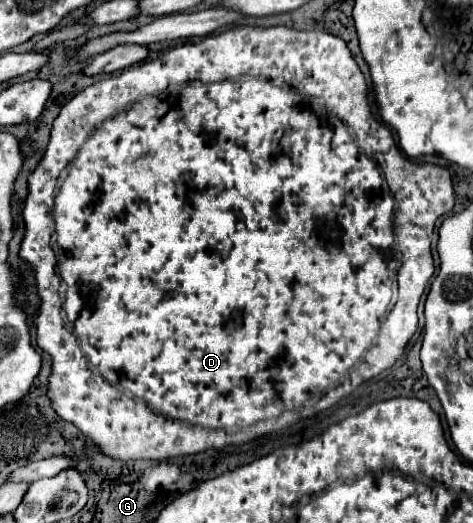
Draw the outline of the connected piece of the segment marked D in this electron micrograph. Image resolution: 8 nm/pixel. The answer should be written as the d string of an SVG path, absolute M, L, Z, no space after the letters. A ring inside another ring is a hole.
M236 25L224 33L204 37L197 43L185 42L174 45L174 49L170 49L168 53L164 53L154 61L132 65L118 77L106 77L86 87L72 101L68 101L62 107L60 115L54 119L50 143L44 151L42 161L30 175L30 183L32 183L30 193L26 197L26 207L22 211L26 223L26 237L20 247L20 257L34 265L38 295L42 301L40 313L36 315L34 323L38 327L38 347L52 355L48 397L52 401L54 411L64 421L74 423L84 435L88 435L102 449L102 453L116 459L162 461L166 457L194 455L206 449L220 451L226 445L251 442L261 438L261 419L274 417L272 431L275 433L284 431L289 426L332 407L344 395L354 391L362 381L392 367L396 359L402 355L408 339L416 331L418 301L426 289L426 283L434 275L434 259L430 251L434 223L440 215L448 213L454 207L452 177L448 169L426 161L412 161L410 157L402 155L402 151L394 141L392 131L372 115L364 75L356 65L356 61L352 59L346 43L340 37L324 31L294 31L288 27L260 29L260 27ZM180 83L186 83L186 87L180 89L168 87ZM298 91L302 91L302 95L322 97L324 105L332 113L336 113L338 119L322 119L318 109L314 109L314 103L302 97ZM344 123L348 123L352 133L356 133L358 145L350 137ZM66 167L68 167L68 177L64 179L60 193L56 197L58 175ZM394 235L398 241L398 249L402 253L400 271L398 271L398 259L394 255ZM58 255L60 255L62 277L58 275L58 263L56 263Z

